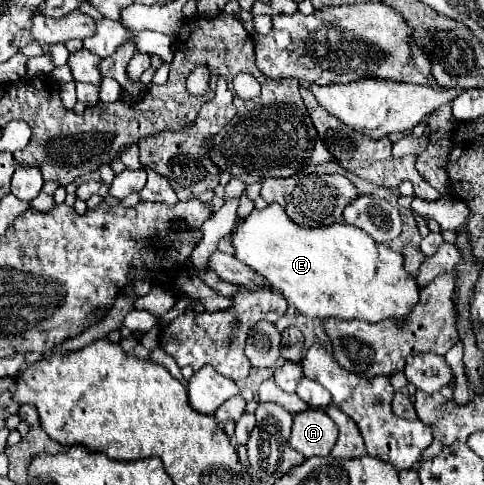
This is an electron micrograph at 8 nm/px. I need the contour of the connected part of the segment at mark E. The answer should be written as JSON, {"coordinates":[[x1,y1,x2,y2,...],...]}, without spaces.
{"coordinates":[[269,204,265,210,253,210,245,220,241,220,237,226,235,226,235,232,233,232,233,246,235,246,235,256,239,260,243,260,249,268,253,268,255,272,259,272,261,276,267,278,267,282,271,284,273,290,281,292,283,298,293,304,303,316,307,318,339,318,339,320,365,320,365,322,381,322,381,320,403,320,409,310,413,310,413,306,419,302,419,286,415,282,415,278,411,274,407,274,407,270,403,268,403,254,401,252,395,252,391,250,389,246,385,244,377,244,369,234,365,234,363,230,351,226,351,224,331,224,331,226,321,226,321,228,303,228,303,226,297,226,287,214,285,210,279,206,279,204]]}

